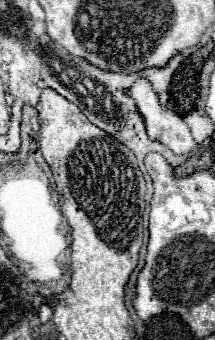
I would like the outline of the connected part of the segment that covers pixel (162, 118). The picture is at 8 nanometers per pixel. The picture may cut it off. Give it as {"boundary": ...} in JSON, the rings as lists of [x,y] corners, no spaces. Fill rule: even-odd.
{"boundary":[[[147,78],[137,80],[137,84],[133,84],[129,94],[137,100],[139,112],[145,116],[147,134],[151,140],[159,140],[175,154],[183,156],[191,154],[197,148],[185,120],[161,104],[159,96],[151,90]]]}

